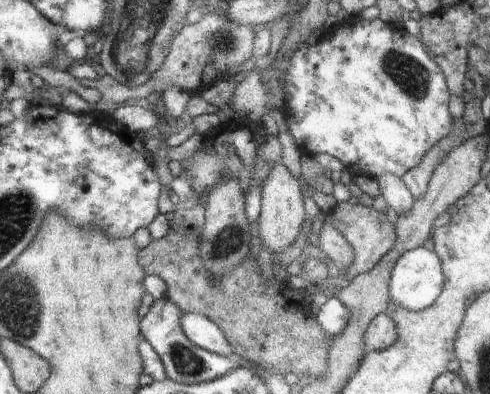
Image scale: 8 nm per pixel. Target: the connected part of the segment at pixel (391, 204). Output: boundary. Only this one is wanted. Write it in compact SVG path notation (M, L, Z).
M384 174L377 178L380 195L388 204L388 209L394 210L396 216L406 216L412 208L413 196L400 176Z

